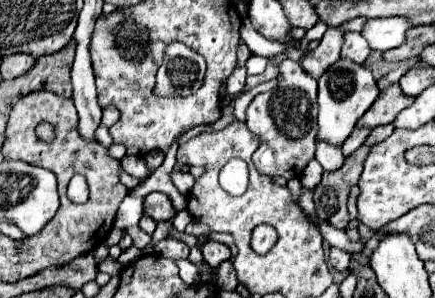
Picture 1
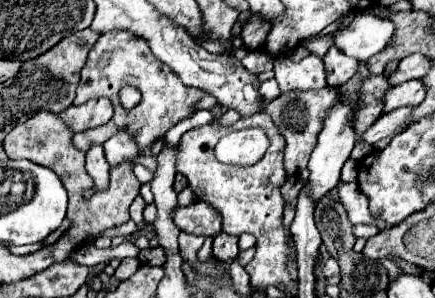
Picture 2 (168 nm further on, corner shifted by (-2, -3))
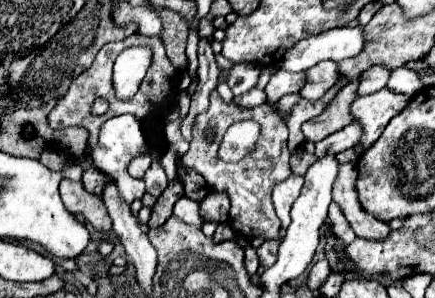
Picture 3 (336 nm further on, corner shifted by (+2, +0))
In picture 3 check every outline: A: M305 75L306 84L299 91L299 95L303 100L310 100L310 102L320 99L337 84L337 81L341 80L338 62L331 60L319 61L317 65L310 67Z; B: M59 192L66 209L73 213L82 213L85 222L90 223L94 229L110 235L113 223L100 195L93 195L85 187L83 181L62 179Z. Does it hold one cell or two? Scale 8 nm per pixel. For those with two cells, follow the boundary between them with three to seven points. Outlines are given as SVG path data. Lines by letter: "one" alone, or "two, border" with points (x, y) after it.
A: one
B: one

